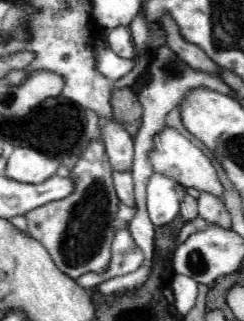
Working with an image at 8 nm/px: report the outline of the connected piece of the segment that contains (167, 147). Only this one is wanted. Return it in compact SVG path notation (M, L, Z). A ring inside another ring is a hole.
M165 127L161 133L157 133L153 137L153 143L155 147L149 151L149 161L153 165L153 169L161 175L167 175L167 177L173 177L177 179L183 187L195 187L199 191L207 191L207 193L213 193L217 197L223 195L223 185L219 183L217 179L217 173L215 173L215 167L213 163L205 157L205 153L201 149L197 149L187 137L183 137L177 129L173 127Z

